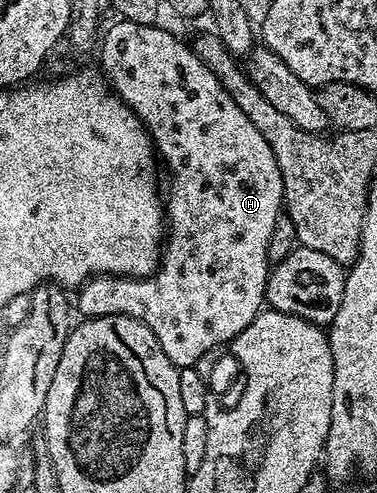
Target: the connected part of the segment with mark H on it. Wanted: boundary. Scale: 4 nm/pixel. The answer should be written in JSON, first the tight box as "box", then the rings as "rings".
{"box":[77,20,284,367],"rings":[[[115,20],[115,23],[111,27],[104,29],[101,34],[101,41],[97,46],[97,55],[99,54],[98,65],[101,67],[101,73],[104,78],[107,79],[107,85],[115,91],[115,95],[121,99],[128,108],[135,113],[141,120],[141,124],[147,129],[147,135],[151,138],[151,145],[158,157],[167,165],[167,174],[171,179],[166,179],[165,190],[167,190],[171,195],[166,195],[165,198],[165,241],[161,246],[161,261],[155,268],[154,274],[150,278],[124,278],[122,276],[92,276],[83,283],[82,286],[78,287],[77,294],[79,294],[79,306],[77,302],[77,310],[83,313],[83,316],[87,318],[100,318],[101,316],[109,316],[110,314],[128,314],[131,318],[136,318],[141,320],[141,324],[145,324],[149,328],[149,332],[153,332],[153,336],[157,336],[157,344],[161,344],[161,352],[165,352],[165,356],[169,356],[169,360],[173,365],[177,367],[193,366],[197,364],[197,360],[201,356],[205,356],[205,352],[209,352],[213,348],[218,346],[226,347],[237,335],[239,335],[242,330],[249,328],[249,324],[259,315],[260,311],[264,309],[265,306],[265,296],[266,296],[266,284],[267,276],[269,271],[269,263],[267,260],[267,249],[269,248],[269,236],[273,236],[273,228],[277,224],[277,220],[281,216],[281,211],[284,209],[283,205],[283,181],[281,180],[281,172],[277,168],[277,156],[273,156],[273,148],[269,148],[269,143],[266,142],[265,136],[261,136],[261,132],[257,132],[256,126],[253,124],[253,120],[249,120],[249,116],[245,116],[245,112],[241,112],[241,108],[237,108],[237,104],[233,104],[233,96],[229,96],[229,92],[225,92],[225,88],[221,88],[221,80],[217,80],[217,76],[213,76],[213,72],[209,72],[209,68],[205,68],[205,64],[201,59],[196,56],[194,49],[190,45],[187,46],[178,38],[175,34],[170,34],[167,30],[162,30],[162,25],[156,24],[150,26],[149,24],[133,24],[132,22],[125,22],[122,20]]]}

